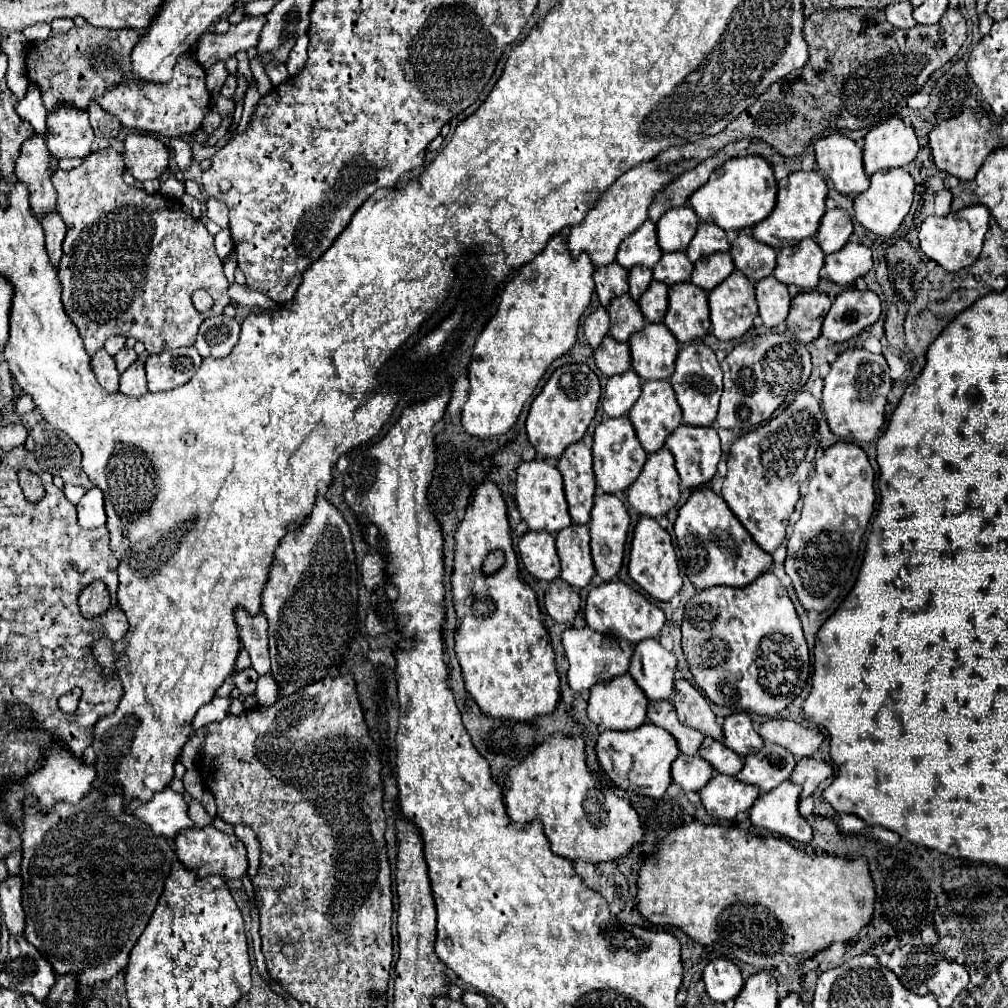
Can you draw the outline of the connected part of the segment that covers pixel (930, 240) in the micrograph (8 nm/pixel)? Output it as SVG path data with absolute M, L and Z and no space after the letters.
M971 205L967 209L949 213L945 217L935 217L935 215L927 217L921 223L921 231L919 231L921 251L929 259L939 263L945 271L959 271L971 265L979 257L985 233L989 229L989 221L991 221L991 213L985 205Z

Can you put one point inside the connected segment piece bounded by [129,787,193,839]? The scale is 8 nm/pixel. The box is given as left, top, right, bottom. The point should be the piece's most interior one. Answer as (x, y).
(167, 812)

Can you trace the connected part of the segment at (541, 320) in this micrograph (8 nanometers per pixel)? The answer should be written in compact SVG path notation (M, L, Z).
M553 235L547 247L505 285L497 313L473 347L469 365L471 389L461 417L467 433L491 439L515 425L547 367L575 345L579 319L589 307L595 289L593 271L595 265L587 253L577 259L571 257L567 241L561 235Z

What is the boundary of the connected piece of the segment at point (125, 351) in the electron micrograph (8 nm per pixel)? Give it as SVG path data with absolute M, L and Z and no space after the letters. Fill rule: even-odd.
M123 347L117 355L115 355L115 363L117 363L117 371L123 373L131 363L137 361L137 353L135 349L129 349L129 347Z

